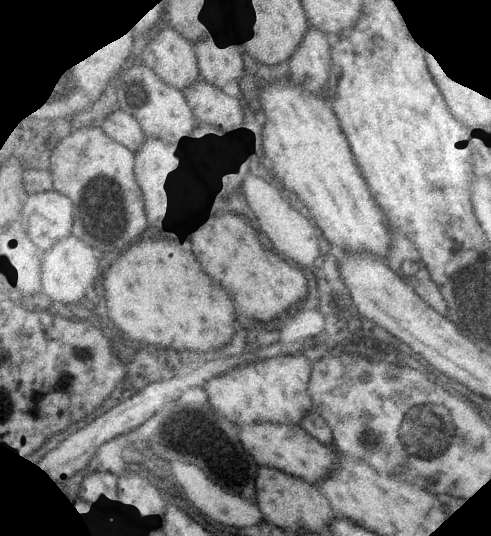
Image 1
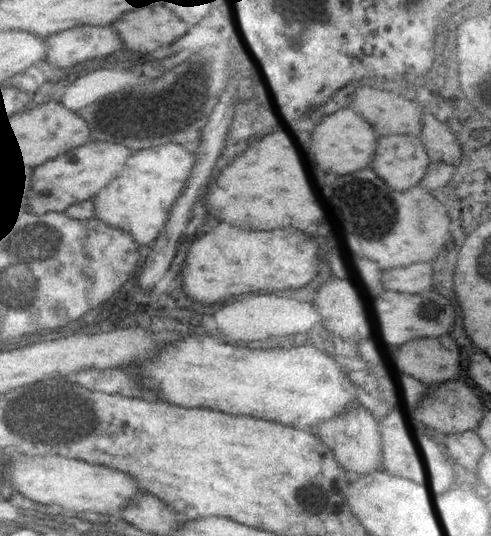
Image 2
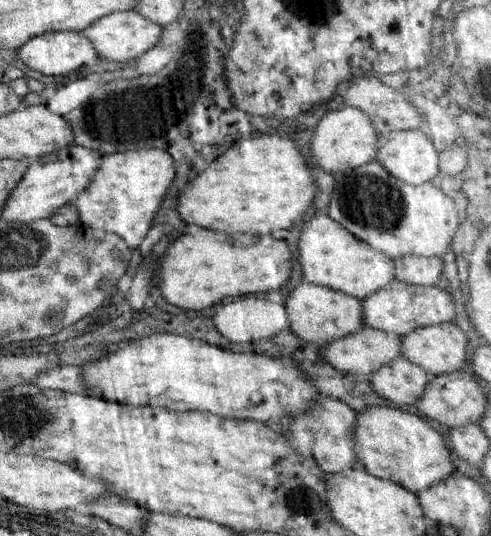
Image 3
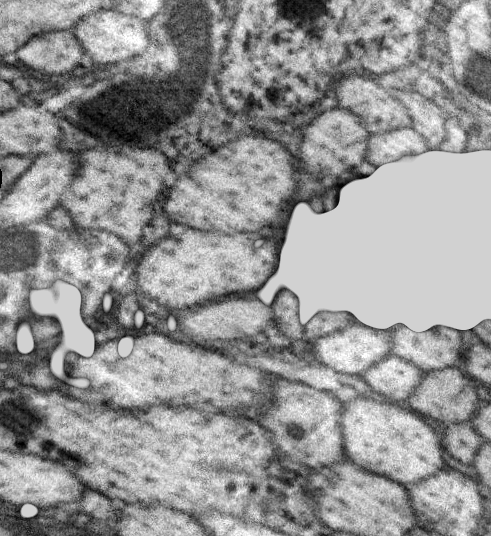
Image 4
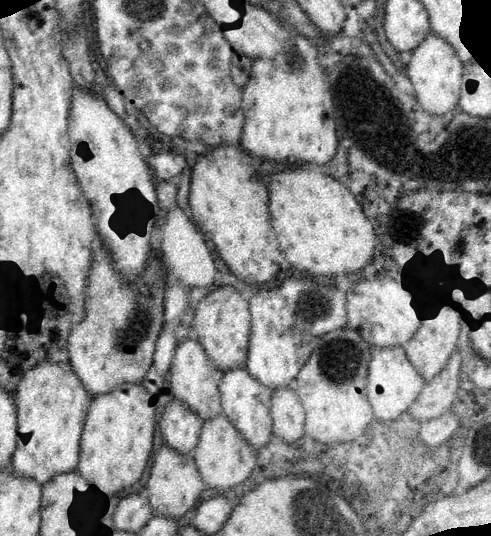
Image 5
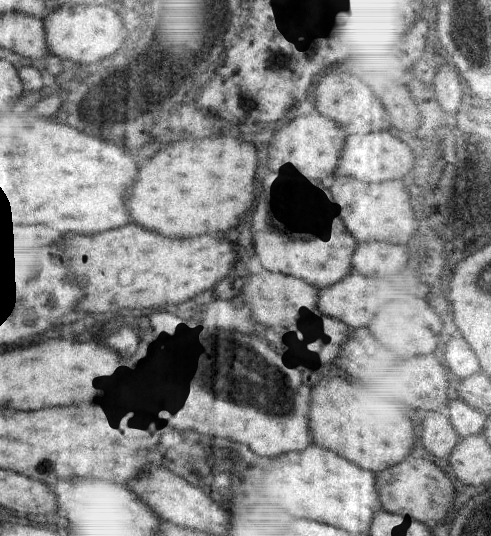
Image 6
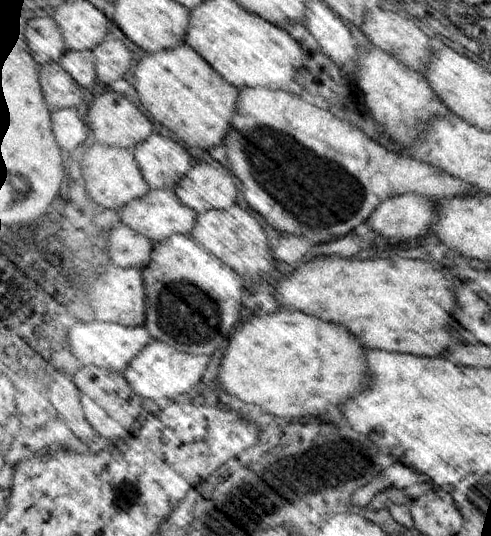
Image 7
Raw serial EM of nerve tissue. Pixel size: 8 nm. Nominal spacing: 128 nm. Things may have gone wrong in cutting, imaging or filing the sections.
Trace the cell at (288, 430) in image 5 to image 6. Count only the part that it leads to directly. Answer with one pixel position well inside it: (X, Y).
(377, 260)

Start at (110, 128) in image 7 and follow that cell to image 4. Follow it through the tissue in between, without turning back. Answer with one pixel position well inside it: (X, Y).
(444, 395)

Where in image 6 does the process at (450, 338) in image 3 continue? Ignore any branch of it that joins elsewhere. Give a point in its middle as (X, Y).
(408, 327)

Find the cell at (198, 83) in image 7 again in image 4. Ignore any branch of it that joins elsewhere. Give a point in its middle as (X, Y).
(384, 440)

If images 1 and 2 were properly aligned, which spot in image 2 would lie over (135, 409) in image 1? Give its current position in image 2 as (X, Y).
(231, 86)

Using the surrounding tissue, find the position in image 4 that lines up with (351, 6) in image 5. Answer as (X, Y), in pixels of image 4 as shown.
(19, 100)

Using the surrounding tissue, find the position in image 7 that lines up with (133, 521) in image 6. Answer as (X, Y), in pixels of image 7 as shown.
(421, 54)

